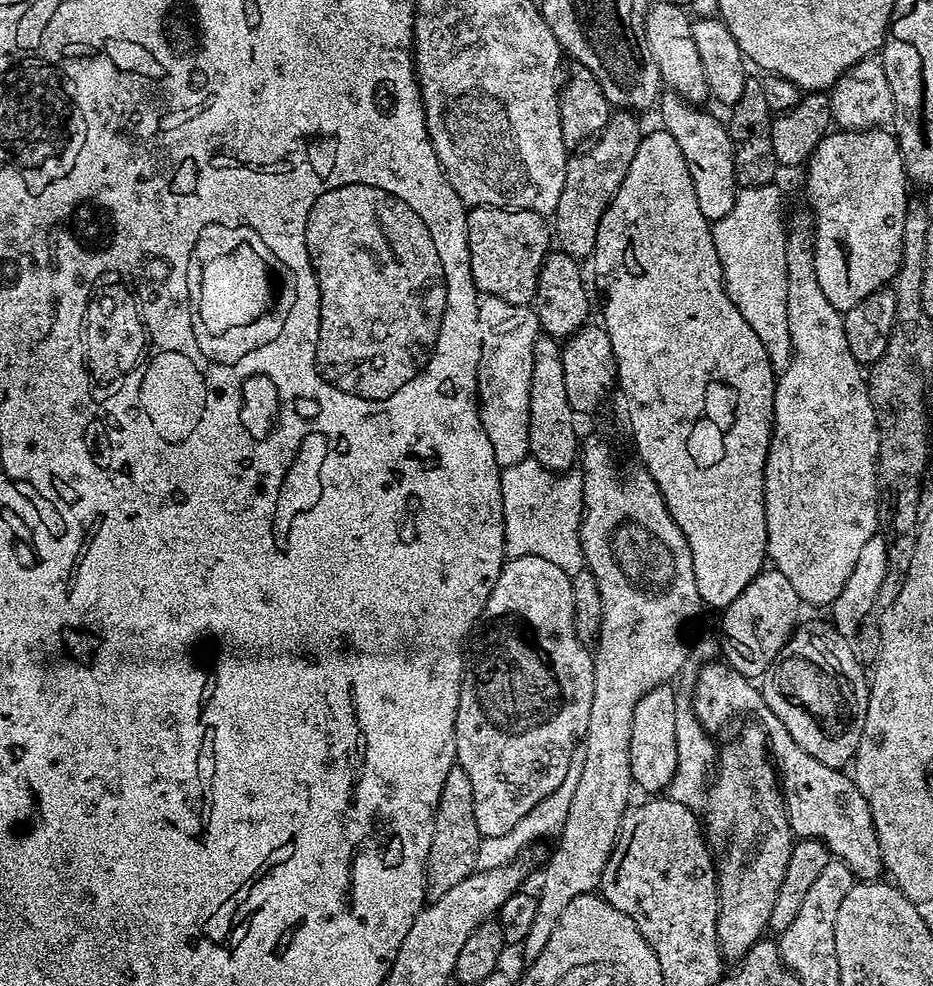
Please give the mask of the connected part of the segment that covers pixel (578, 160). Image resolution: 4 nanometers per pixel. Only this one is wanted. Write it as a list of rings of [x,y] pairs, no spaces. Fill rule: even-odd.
[[[628,110],[613,111],[600,135],[583,150],[569,155],[566,182],[562,182],[562,198],[558,198],[554,213],[554,232],[558,237],[559,251],[579,262],[587,261],[596,248],[602,214],[606,214],[614,194],[618,194],[618,186],[622,186],[626,178],[626,170],[630,170],[630,162],[634,162],[634,154],[638,154],[642,129],[632,116],[635,115]]]

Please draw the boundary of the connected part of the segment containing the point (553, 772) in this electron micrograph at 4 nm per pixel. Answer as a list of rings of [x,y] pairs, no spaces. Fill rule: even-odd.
[[[513,556],[505,559],[504,568],[498,574],[498,582],[494,582],[494,590],[490,594],[490,598],[486,602],[484,612],[480,615],[478,623],[473,627],[470,633],[470,639],[466,644],[466,659],[464,662],[464,680],[460,683],[460,701],[458,702],[458,714],[456,715],[456,764],[462,770],[466,770],[466,775],[470,778],[470,790],[474,790],[474,822],[478,826],[481,837],[485,836],[505,836],[510,830],[514,830],[514,825],[520,821],[525,814],[530,814],[530,810],[534,810],[534,806],[538,806],[538,802],[542,802],[542,798],[546,798],[546,794],[552,794],[558,788],[562,778],[566,778],[566,770],[570,770],[570,758],[574,754],[574,750],[581,747],[584,735],[588,729],[590,722],[590,702],[594,702],[594,666],[596,665],[593,653],[590,651],[589,645],[583,644],[578,638],[578,634],[574,630],[574,594],[572,593],[572,576],[569,573],[558,570],[558,566],[554,566],[554,562],[546,562],[546,558],[534,558],[533,556]]]

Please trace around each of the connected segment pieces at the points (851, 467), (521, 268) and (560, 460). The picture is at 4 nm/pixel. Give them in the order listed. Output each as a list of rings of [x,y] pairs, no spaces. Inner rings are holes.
[[[811,215],[791,217],[786,238],[786,322],[790,326],[790,342],[792,357],[786,370],[779,373],[774,394],[774,418],[772,419],[772,437],[766,458],[764,471],[764,517],[766,518],[766,534],[768,535],[767,559],[771,567],[777,568],[794,586],[794,594],[805,605],[824,604],[830,606],[838,594],[842,594],[842,586],[846,586],[846,578],[858,563],[858,554],[862,554],[862,546],[877,535],[880,526],[880,486],[876,482],[876,455],[878,454],[878,426],[874,406],[870,402],[868,382],[865,369],[850,354],[850,346],[846,342],[844,318],[837,308],[830,306],[826,294],[822,294],[822,286],[818,283],[818,270],[814,270],[814,254],[816,253],[816,233]]]
[[[472,206],[467,213],[470,270],[477,293],[502,298],[502,302],[531,305],[539,271],[554,244],[554,232],[549,221],[525,208]]]
[[[542,334],[534,342],[534,366],[530,369],[530,446],[531,459],[543,468],[563,474],[577,463],[581,437],[576,437],[578,413],[570,406],[566,378],[562,371],[561,341]]]

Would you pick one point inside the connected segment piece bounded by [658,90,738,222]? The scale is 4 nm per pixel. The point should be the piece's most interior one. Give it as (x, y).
(705, 144)

